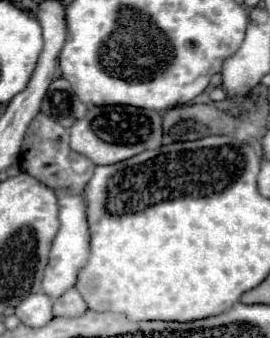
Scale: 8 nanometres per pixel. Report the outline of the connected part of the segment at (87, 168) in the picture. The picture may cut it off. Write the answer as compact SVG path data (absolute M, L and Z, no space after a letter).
M39 113L27 129L27 137L25 137L25 143L21 149L21 167L31 177L39 179L43 185L47 185L51 189L65 189L73 195L83 193L83 187L95 169L95 165L87 157L71 151L69 131L63 129L57 121L51 121L49 117L45 117L43 113Z

